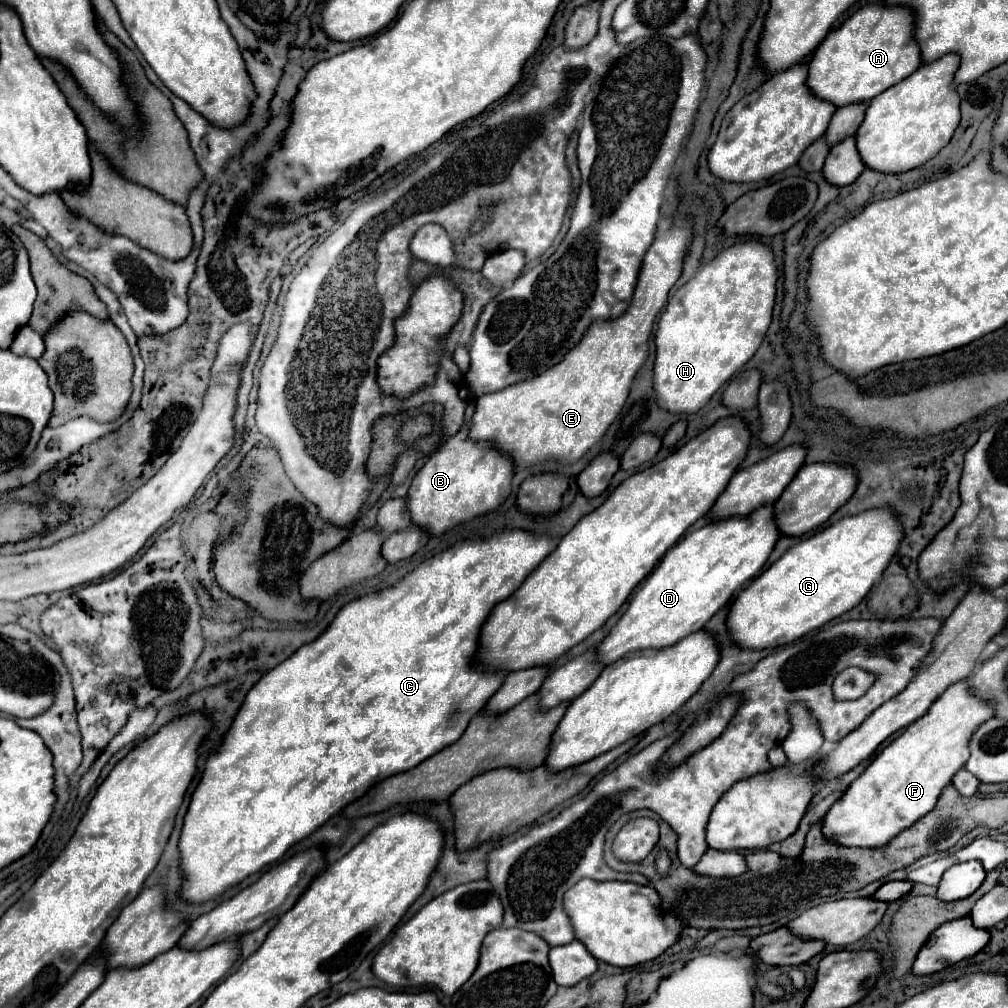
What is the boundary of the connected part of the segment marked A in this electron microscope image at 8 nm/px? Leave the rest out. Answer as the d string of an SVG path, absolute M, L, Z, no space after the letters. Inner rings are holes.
M874 1L852 13L838 29L830 31L808 63L808 87L836 107L870 101L896 85L922 65L916 41L916 13L906 5Z

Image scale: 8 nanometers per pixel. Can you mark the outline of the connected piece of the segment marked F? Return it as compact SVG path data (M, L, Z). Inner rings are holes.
M966 681L954 683L932 703L924 717L916 719L900 737L884 747L882 753L864 769L864 773L846 789L842 799L836 801L826 813L822 831L826 835L834 835L836 843L846 847L882 847L882 843L888 843L888 839L910 827L916 819L926 815L936 805L940 791L950 783L952 775L968 759L968 739L972 731L976 731L976 727L990 717L992 709L986 703L980 703L980 699L972 699L972 695L968 695Z

